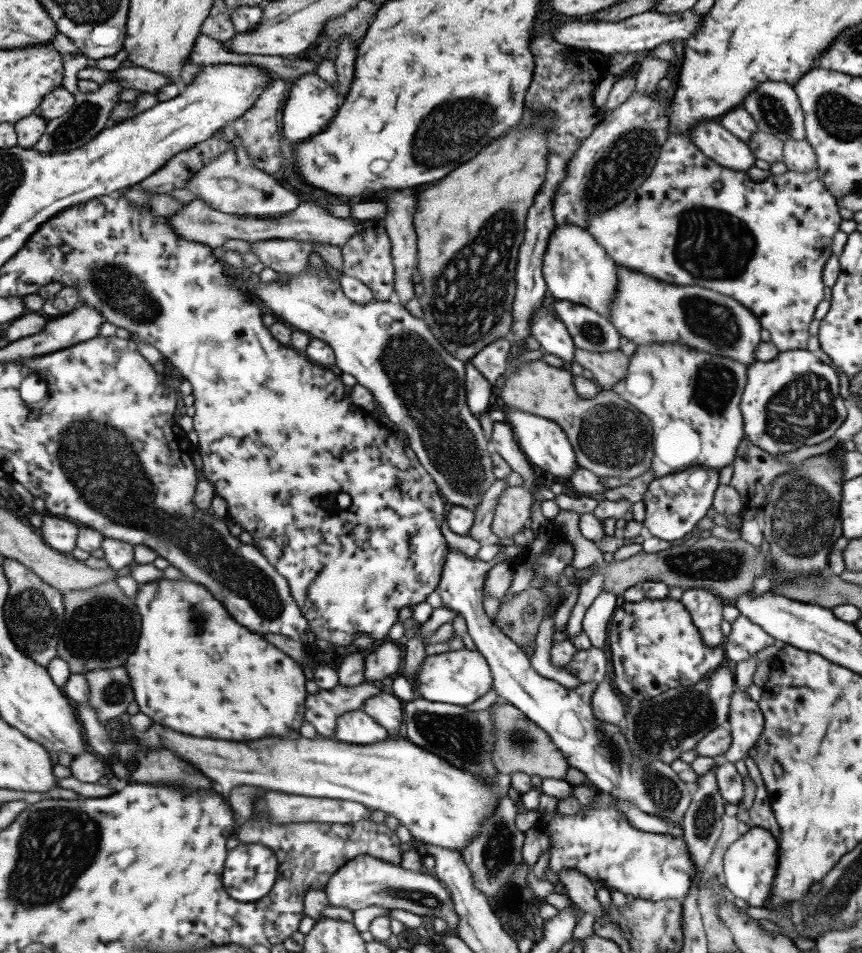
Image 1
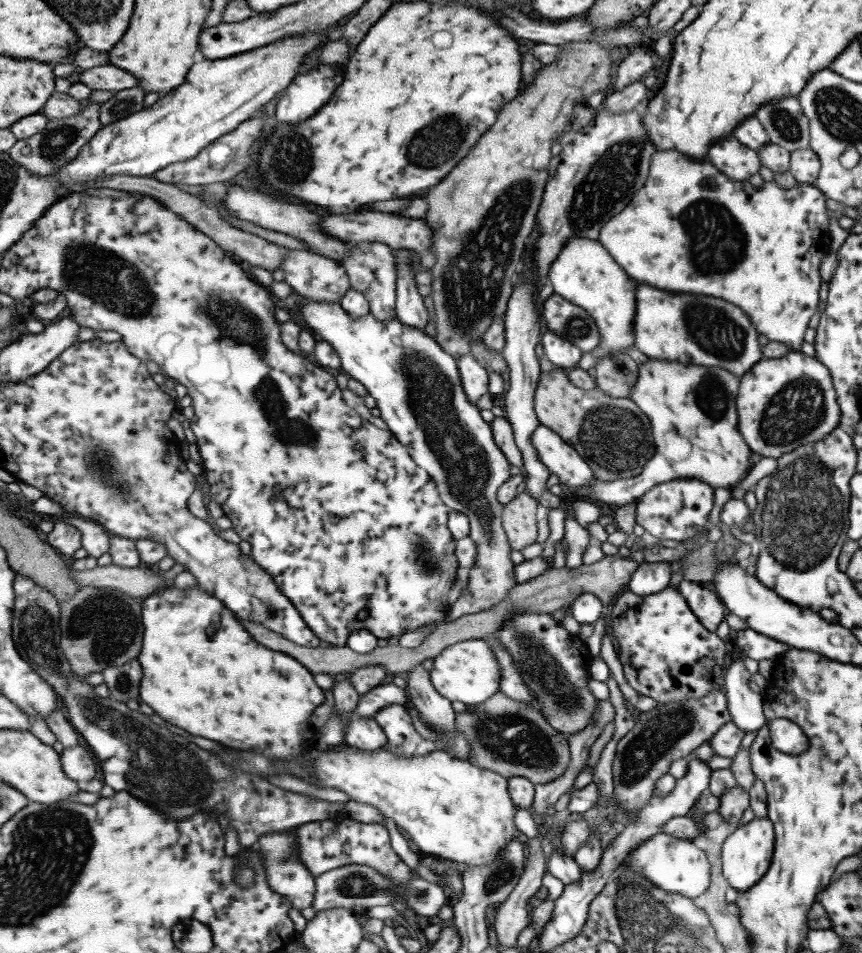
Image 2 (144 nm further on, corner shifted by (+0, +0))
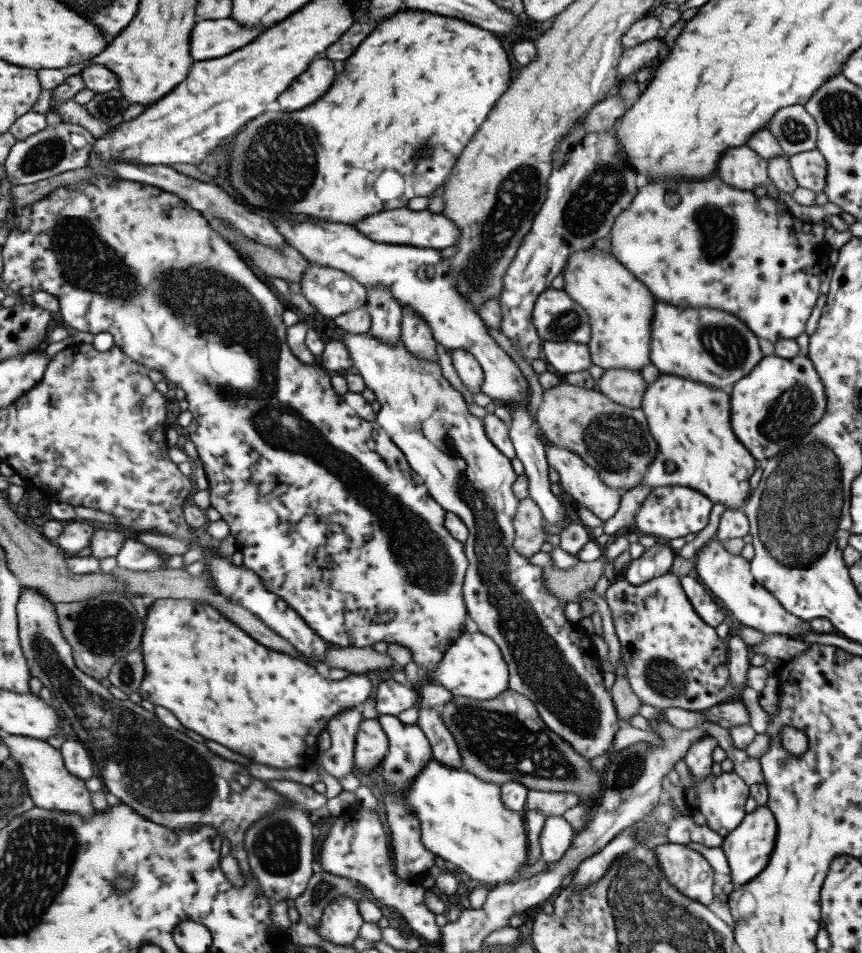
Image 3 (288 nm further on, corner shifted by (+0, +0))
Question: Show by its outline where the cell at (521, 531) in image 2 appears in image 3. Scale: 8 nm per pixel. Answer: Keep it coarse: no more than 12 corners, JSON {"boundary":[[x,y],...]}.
{"boundary":[[521,500],[515,518],[515,548],[531,558],[547,544],[543,510]]}

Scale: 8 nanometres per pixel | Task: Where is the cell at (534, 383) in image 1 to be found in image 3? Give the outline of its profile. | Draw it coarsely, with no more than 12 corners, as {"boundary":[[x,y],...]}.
{"boundary":[[561,380],[537,410],[551,444],[615,490],[657,456],[641,408]]}

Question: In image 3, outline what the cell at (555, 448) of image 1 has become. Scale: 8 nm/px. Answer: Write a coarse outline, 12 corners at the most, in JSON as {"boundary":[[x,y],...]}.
{"boundary":[[547,448],[561,492],[601,522],[615,516],[621,494],[577,454]]}

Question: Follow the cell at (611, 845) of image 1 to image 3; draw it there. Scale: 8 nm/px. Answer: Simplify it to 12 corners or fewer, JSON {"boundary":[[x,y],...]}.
{"boundary":[[683,844],[653,850],[669,886],[703,906],[715,872]]}

